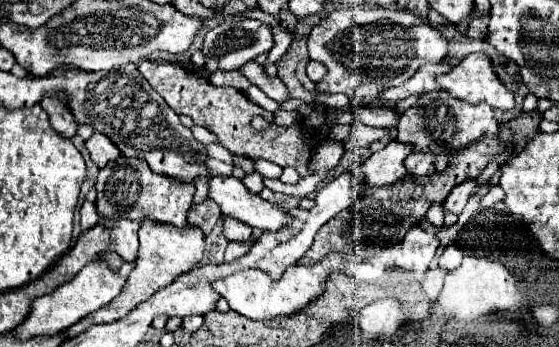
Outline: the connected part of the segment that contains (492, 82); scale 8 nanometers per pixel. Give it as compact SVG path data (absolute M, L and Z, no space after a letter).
M471 53L449 73L439 77L439 85L449 95L467 103L487 103L493 109L511 111L515 101L507 87L493 71L493 63L485 53Z

